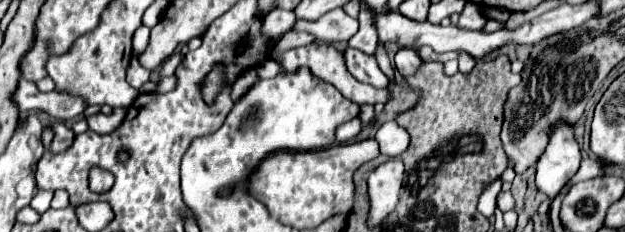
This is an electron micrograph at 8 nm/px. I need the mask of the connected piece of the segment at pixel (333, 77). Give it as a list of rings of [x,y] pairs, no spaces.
[[[311,43],[305,47],[297,47],[291,51],[285,51],[281,57],[281,67],[291,71],[301,65],[307,65],[319,79],[335,85],[345,97],[351,101],[363,105],[371,103],[375,105],[377,101],[385,101],[383,95],[389,95],[387,89],[375,89],[371,85],[359,83],[351,73],[347,73],[343,53],[337,51],[331,43]]]

